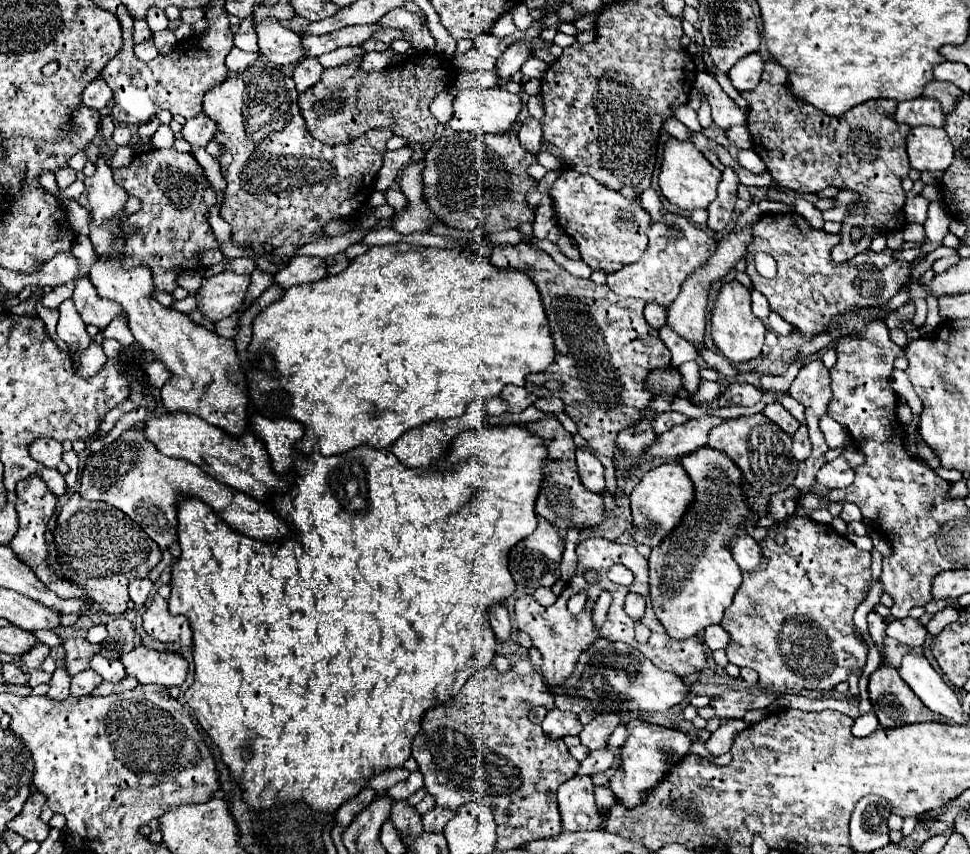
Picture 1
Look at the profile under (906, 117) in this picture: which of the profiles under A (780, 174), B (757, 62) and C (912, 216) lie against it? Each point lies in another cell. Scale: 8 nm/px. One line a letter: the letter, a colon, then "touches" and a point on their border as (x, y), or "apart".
A: touches (896, 119)
B: apart
C: apart

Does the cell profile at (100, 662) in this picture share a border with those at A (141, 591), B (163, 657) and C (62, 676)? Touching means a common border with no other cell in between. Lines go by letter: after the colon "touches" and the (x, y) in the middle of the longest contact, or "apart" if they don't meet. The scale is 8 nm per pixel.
A: apart
B: touches (124, 667)
C: apart

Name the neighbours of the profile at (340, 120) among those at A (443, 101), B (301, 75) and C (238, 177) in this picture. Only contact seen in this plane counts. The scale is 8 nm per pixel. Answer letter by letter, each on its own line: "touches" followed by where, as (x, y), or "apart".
A: touches (431, 100)
B: touches (315, 84)
C: touches (334, 144)

